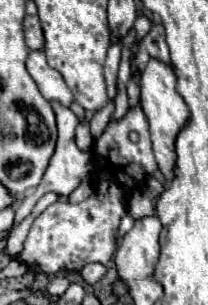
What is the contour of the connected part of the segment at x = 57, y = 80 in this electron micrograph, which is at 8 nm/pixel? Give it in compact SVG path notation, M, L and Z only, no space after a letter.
M30 51L26 67L28 67L28 73L34 77L34 81L40 89L40 93L44 95L44 99L58 101L60 105L70 107L70 103L74 101L74 95L68 89L62 75L48 65L46 55L42 51Z

